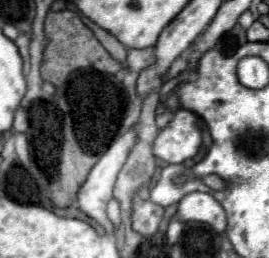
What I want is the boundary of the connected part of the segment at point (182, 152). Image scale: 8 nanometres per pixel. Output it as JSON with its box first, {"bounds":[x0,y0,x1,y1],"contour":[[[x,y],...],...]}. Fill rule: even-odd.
{"bounds":[153,108,201,164],"contour":[[[179,108],[173,120],[153,142],[153,156],[167,164],[181,164],[193,158],[201,144],[201,132],[195,126],[195,114]]]}

